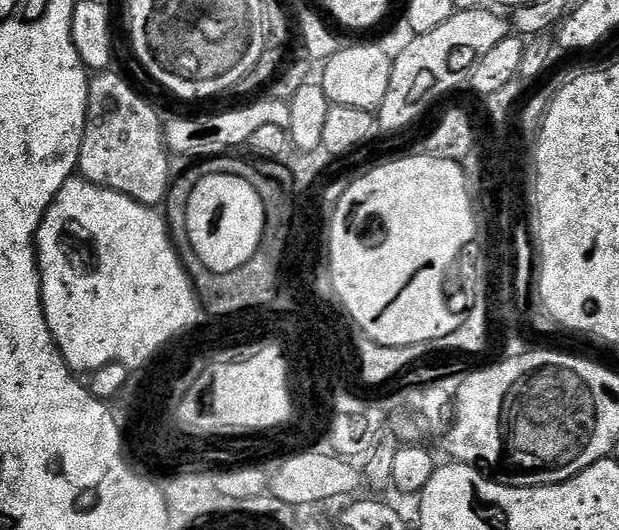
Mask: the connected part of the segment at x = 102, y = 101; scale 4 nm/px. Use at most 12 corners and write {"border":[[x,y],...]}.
{"border":[[110,69],[89,80],[80,178],[164,204],[163,119]]}

